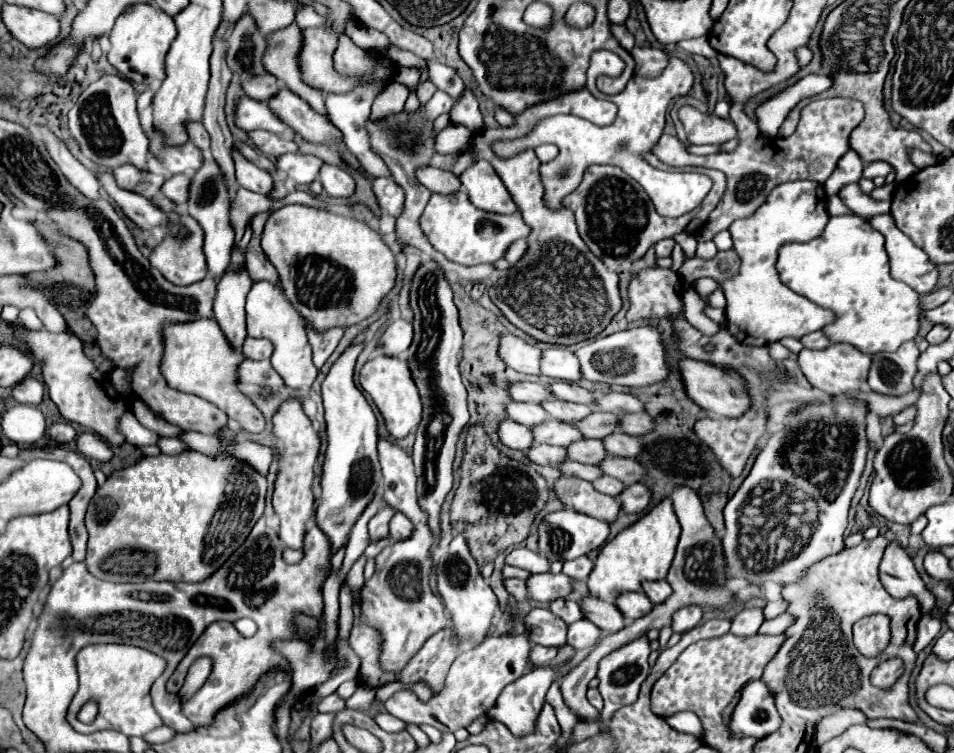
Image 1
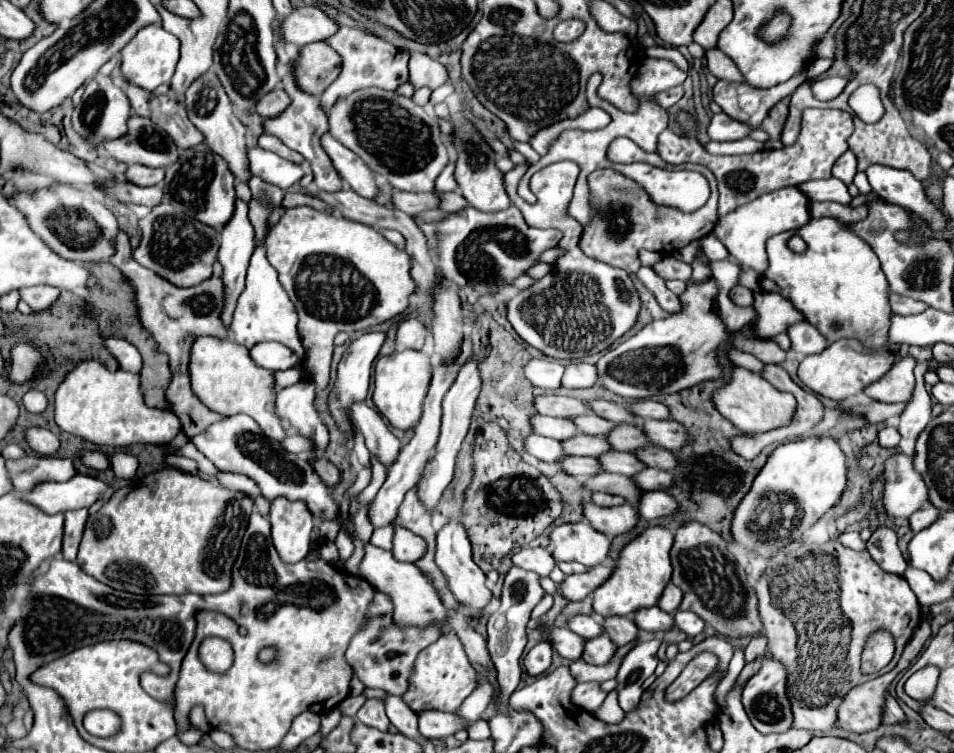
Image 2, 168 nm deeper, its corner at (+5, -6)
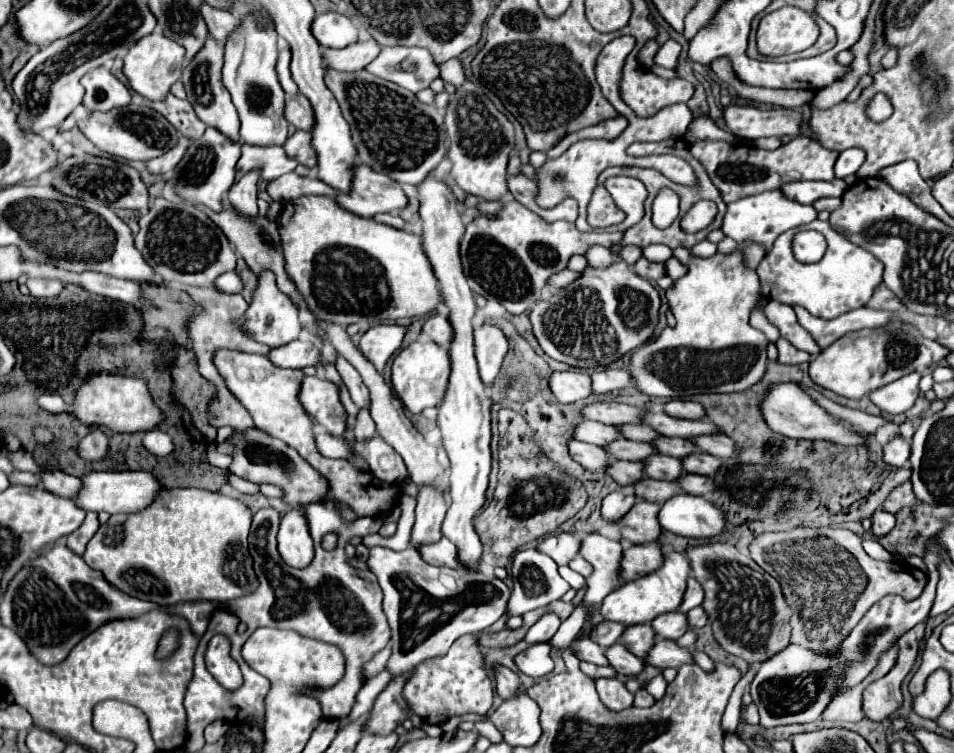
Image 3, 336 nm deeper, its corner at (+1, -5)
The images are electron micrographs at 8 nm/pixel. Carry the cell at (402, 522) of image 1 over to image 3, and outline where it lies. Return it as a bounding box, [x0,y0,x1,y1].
[417,538,461,568]

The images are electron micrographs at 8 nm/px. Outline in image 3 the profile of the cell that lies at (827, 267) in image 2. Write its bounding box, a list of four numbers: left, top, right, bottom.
[757,218,883,320]

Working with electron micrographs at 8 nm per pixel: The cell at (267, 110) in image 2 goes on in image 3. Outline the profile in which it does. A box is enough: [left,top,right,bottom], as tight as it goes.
[283,94,313,130]

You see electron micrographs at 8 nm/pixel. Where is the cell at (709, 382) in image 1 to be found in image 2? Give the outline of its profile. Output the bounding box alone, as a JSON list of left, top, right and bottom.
[713,367,797,433]

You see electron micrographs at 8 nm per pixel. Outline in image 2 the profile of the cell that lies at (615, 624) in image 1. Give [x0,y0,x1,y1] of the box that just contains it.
[601,617,641,647]

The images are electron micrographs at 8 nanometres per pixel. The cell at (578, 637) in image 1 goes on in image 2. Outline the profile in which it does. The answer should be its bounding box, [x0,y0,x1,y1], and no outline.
[583,635,617,665]

